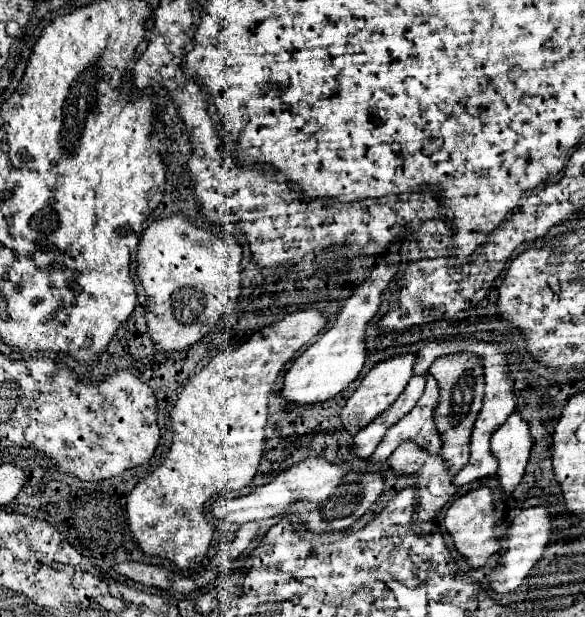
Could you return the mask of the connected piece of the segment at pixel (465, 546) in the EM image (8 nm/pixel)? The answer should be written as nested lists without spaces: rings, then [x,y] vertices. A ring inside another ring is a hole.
[[[482,484],[466,494],[462,494],[460,498],[454,500],[454,504],[446,510],[444,516],[444,528],[446,532],[452,534],[454,538],[454,546],[458,548],[458,552],[470,560],[472,568],[480,568],[488,562],[488,558],[498,552],[502,548],[502,538],[496,532],[496,514],[504,516],[502,512],[496,512],[494,508],[494,494],[492,488]]]

